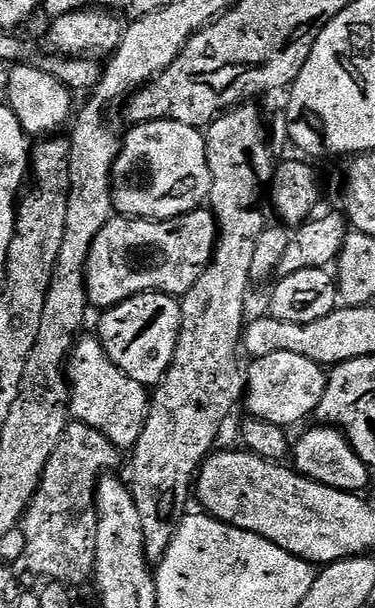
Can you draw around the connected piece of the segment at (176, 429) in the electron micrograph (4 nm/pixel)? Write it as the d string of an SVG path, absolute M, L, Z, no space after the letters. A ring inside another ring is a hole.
M249 103L246 104L244 107L238 107L228 113L221 114L220 117L217 118L216 121L213 122L212 125L208 126L207 132L205 133L205 146L207 147L207 159L209 160L209 166L211 167L211 183L213 186L211 187L211 191L209 192L209 199L208 204L211 206L211 212L214 217L217 219L217 232L219 234L217 238L217 247L213 250L213 262L208 265L205 269L205 273L203 275L199 275L199 279L195 283L195 287L191 287L191 291L187 291L183 296L180 298L181 303L181 334L179 335L179 343L177 344L177 354L175 355L175 359L173 360L173 365L170 367L168 372L165 373L165 377L161 380L160 385L156 386L152 390L151 393L151 400L149 402L149 413L145 417L145 426L143 427L143 431L139 439L137 440L135 448L132 450L131 456L133 456L133 481L131 480L131 488L133 491L133 498L135 499L135 507L139 507L139 516L141 521L143 522L143 543L145 544L145 554L147 555L147 559L150 563L159 563L165 557L165 552L169 550L171 547L171 543L175 539L175 535L177 534L177 529L181 525L182 519L186 517L187 510L190 508L189 505L189 497L191 501L191 494L194 492L195 489L195 478L200 470L202 463L205 461L206 457L209 456L210 453L214 452L215 446L213 445L217 441L217 436L221 433L221 428L225 425L225 420L228 419L229 416L233 413L233 408L237 405L237 400L244 398L247 393L247 373L246 370L243 368L241 369L241 357L243 358L243 334L245 332L245 327L247 324L247 316L245 317L245 296L249 293L249 287L251 287L252 282L252 275L251 275L251 265L254 262L255 258L255 247L257 243L257 238L263 235L265 229L267 228L267 221L265 221L265 213L261 210L261 200L266 199L267 197L267 190L272 186L273 179L274 179L274 172L275 172L275 160L273 161L273 149L269 146L269 133L265 130L265 125L261 122L261 117L257 114L256 104Z

